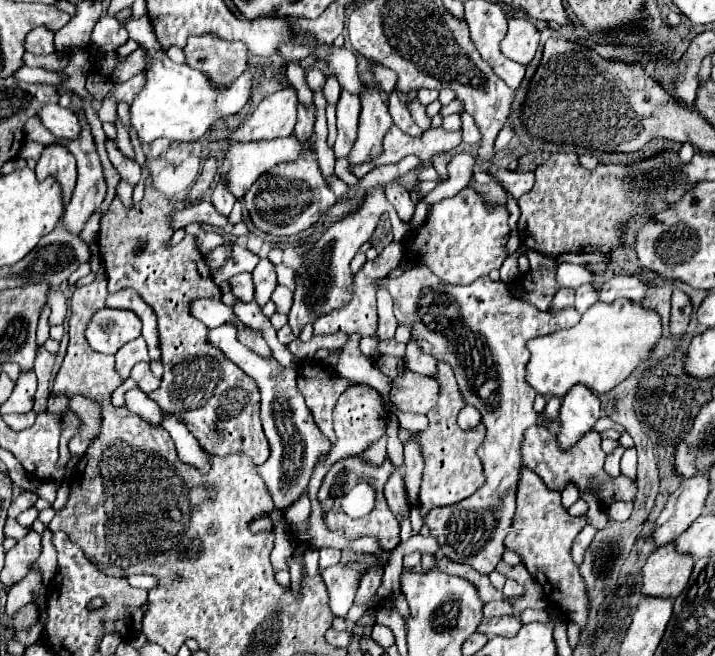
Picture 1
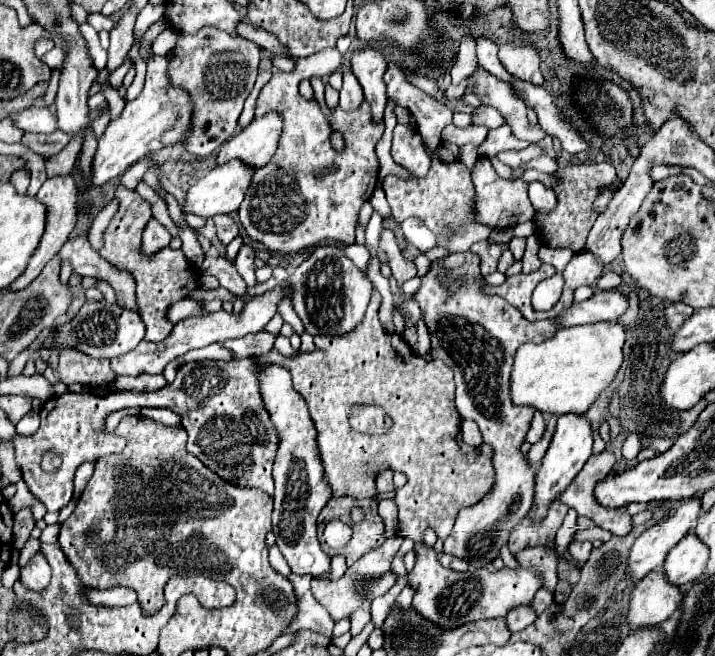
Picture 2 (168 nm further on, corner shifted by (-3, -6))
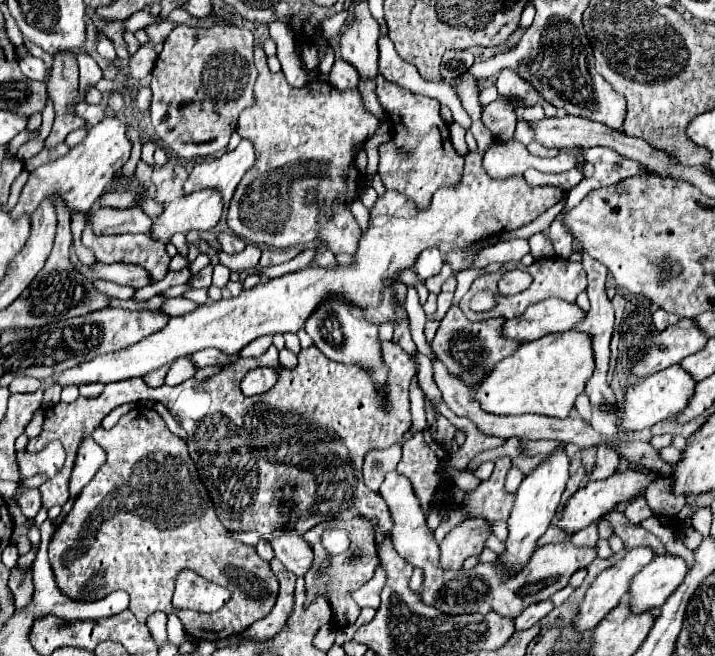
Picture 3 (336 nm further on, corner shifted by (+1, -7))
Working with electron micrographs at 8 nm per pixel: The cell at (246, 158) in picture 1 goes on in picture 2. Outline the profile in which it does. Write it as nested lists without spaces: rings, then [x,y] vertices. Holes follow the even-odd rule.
[[[234,158],[224,164],[216,164],[208,174],[204,174],[188,192],[186,192],[186,212],[198,214],[202,218],[212,218],[214,214],[230,214],[238,210],[244,194],[252,182],[256,168]]]

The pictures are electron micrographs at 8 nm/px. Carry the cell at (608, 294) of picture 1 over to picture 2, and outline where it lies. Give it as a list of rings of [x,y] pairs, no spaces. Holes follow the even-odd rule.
[[[604,290],[596,292],[584,302],[572,304],[564,314],[558,316],[562,326],[576,326],[576,324],[592,324],[592,322],[610,322],[618,320],[628,310],[628,296],[618,290]]]

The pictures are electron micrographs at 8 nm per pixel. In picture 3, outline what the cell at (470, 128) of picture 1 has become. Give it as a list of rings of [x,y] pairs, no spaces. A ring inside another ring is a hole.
[[[520,121],[518,127],[516,127],[516,133],[514,133],[514,139],[518,139],[520,143],[528,145],[532,139],[534,139],[534,131],[530,129],[530,123],[528,121]]]

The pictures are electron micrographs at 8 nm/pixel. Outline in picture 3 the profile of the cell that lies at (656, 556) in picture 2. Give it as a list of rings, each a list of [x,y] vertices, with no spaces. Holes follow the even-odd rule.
[[[636,547],[636,549],[628,549],[628,553],[616,563],[612,565],[610,569],[602,571],[594,583],[588,587],[586,595],[584,595],[584,601],[576,613],[576,617],[572,619],[572,625],[578,633],[584,633],[592,627],[596,627],[596,623],[600,623],[600,619],[604,619],[604,615],[608,615],[608,611],[612,611],[620,599],[624,597],[624,591],[628,589],[628,579],[632,579],[632,575],[636,575],[636,571],[640,571],[640,567],[648,565],[652,561],[652,551],[648,551],[648,547]]]

